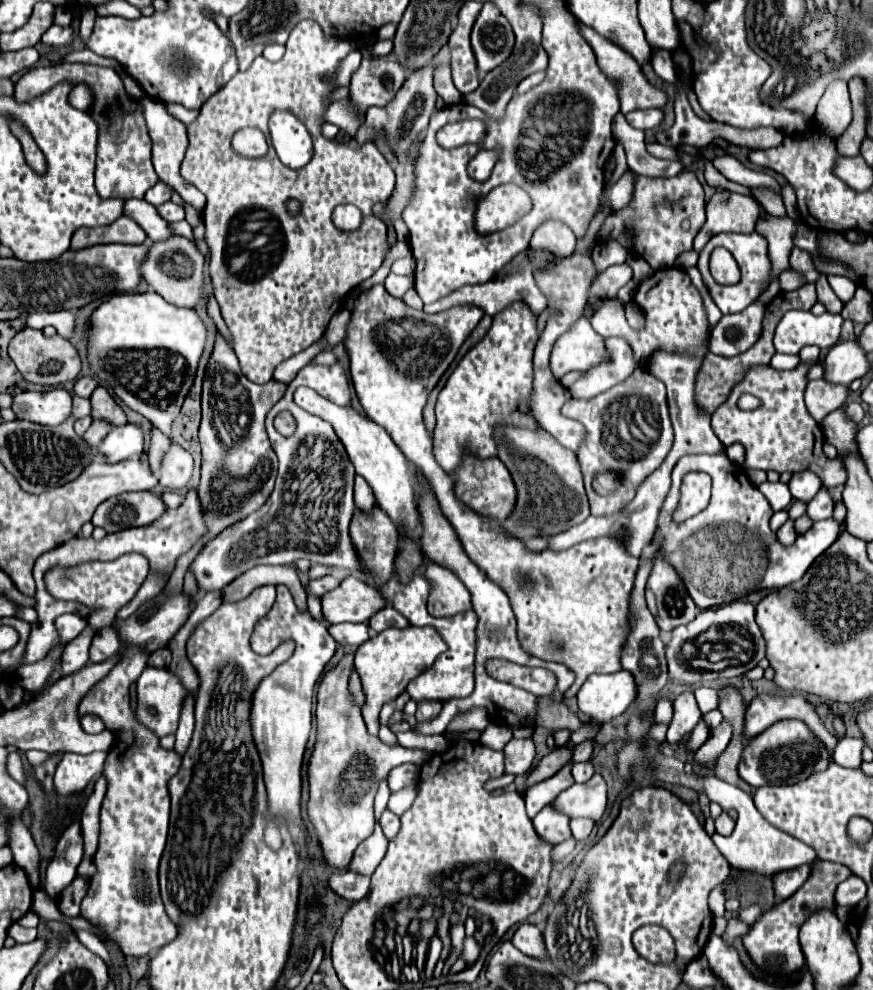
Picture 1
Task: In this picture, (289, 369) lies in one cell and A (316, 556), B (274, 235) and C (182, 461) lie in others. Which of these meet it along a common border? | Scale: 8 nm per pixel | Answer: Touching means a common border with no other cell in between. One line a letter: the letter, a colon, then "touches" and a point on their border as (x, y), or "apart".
A: touches (297, 373)
B: touches (294, 355)
C: apart

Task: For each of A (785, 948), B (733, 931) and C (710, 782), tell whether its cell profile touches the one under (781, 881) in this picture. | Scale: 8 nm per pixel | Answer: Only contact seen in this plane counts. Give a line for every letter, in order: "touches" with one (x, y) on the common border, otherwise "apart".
A: touches (787, 898)
B: apart
C: touches (780, 871)

